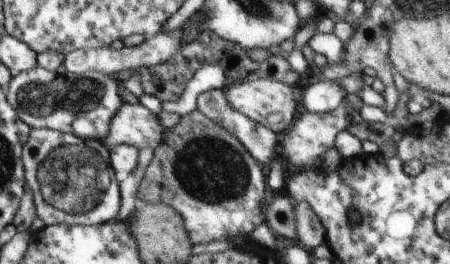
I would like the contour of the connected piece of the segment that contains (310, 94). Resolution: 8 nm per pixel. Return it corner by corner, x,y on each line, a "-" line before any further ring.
312,78
308,85
303,87
302,105
309,113
329,113
343,104
346,95
336,80
320,81

